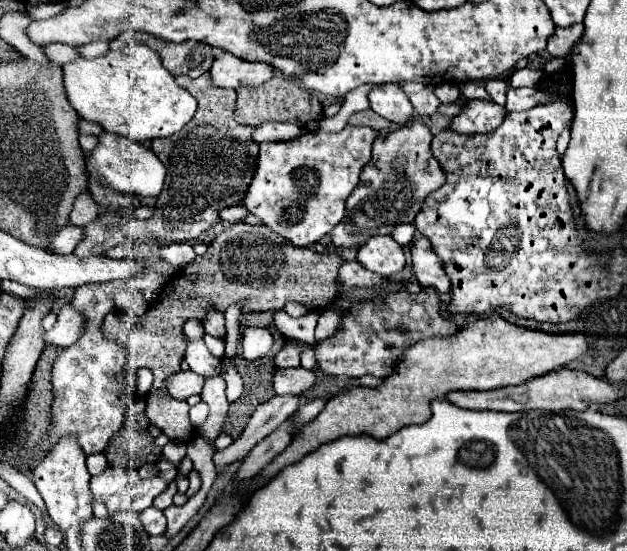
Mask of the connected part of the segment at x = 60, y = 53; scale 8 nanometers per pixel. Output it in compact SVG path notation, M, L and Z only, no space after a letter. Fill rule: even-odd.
M53 44L53 46L45 46L45 54L51 62L57 62L59 66L67 64L67 62L73 62L79 58L79 52L77 48L71 48L67 44Z

